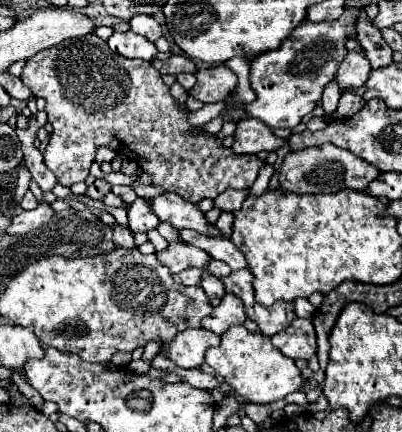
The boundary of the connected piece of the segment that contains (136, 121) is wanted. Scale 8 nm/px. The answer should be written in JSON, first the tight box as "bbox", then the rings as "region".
{"bbox":[20,33,264,203],"region":[[[94,33],[38,51],[26,61],[20,79],[34,97],[46,99],[44,111],[54,131],[44,149],[44,163],[64,187],[86,180],[96,149],[102,145],[136,161],[152,177],[152,185],[174,191],[190,203],[204,197],[216,199],[226,189],[248,189],[264,167],[260,157],[238,155],[222,147],[218,135],[190,125],[190,111],[174,101],[148,61],[116,55]]]}

